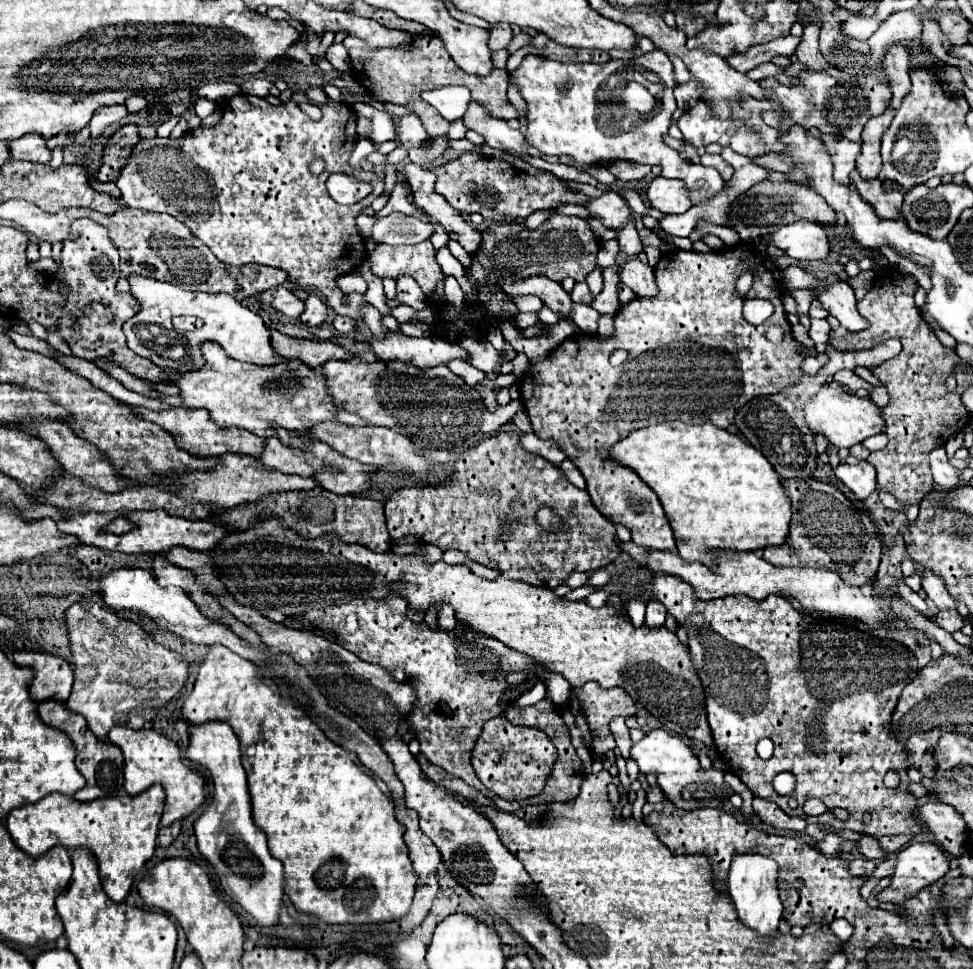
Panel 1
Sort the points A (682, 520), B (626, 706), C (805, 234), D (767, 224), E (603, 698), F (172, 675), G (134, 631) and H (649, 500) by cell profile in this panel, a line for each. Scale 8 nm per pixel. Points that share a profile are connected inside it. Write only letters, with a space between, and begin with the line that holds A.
A
B E
C
D
F G
H

